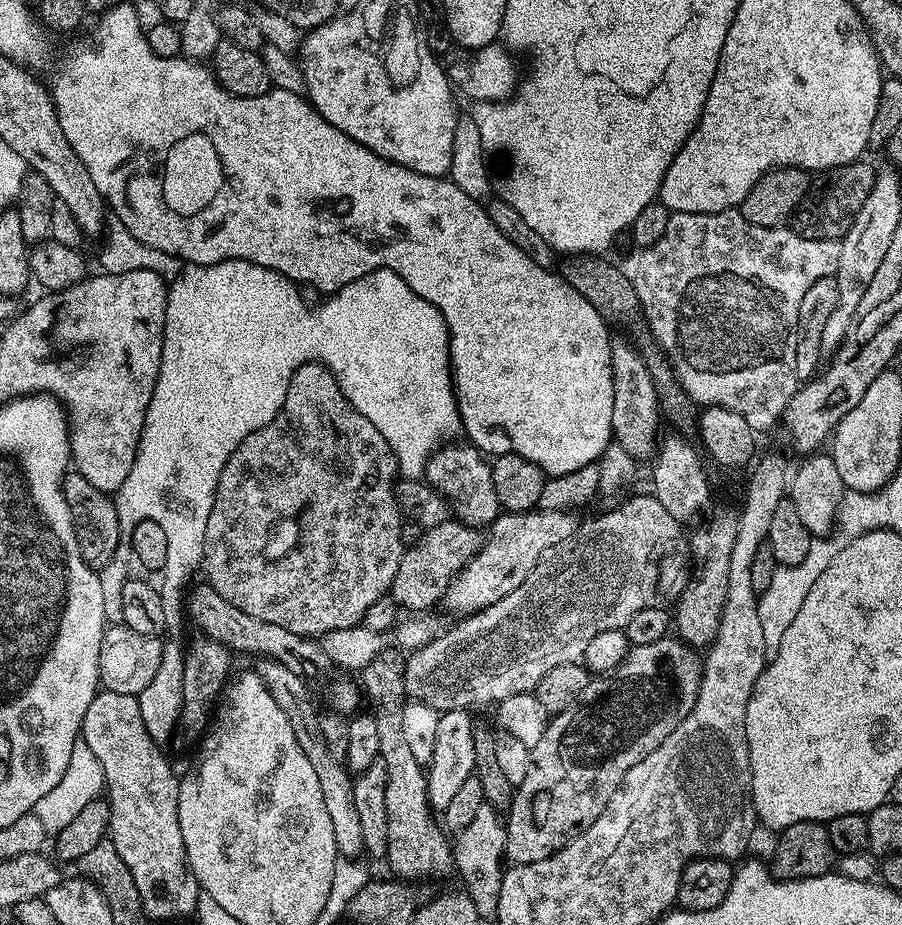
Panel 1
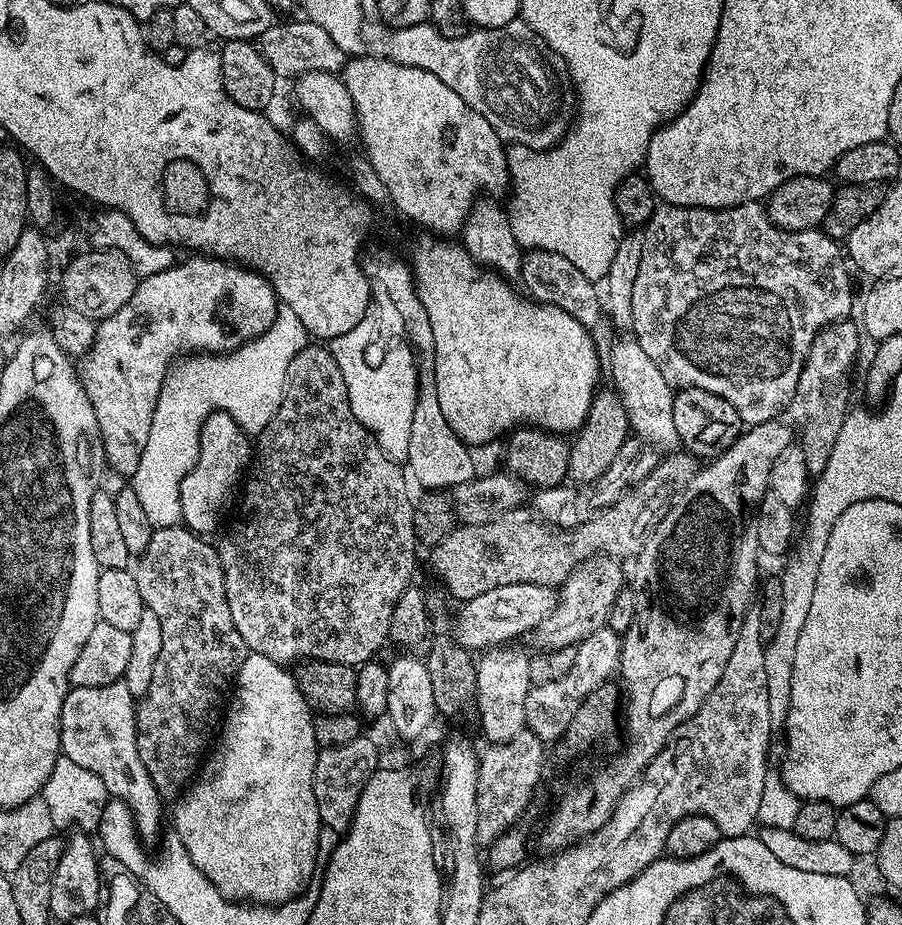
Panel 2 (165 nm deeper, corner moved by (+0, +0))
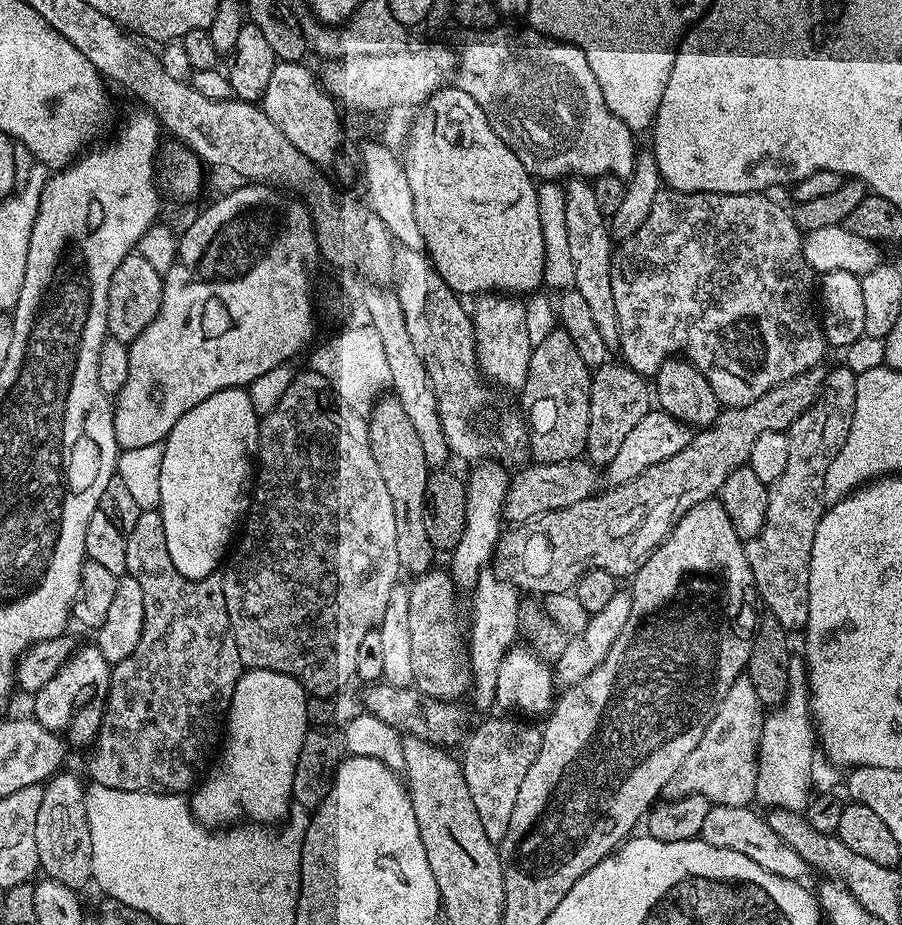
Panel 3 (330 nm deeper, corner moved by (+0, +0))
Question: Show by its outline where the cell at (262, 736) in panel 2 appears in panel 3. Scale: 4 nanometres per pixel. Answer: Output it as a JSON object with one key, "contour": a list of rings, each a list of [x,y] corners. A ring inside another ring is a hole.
{"contour":[[[253,668],[241,675],[232,695],[232,704],[228,708],[226,717],[228,741],[225,742],[224,749],[222,749],[223,744],[219,749],[219,752],[221,752],[220,757],[218,757],[219,752],[215,757],[215,760],[217,759],[216,765],[214,765],[214,760],[211,767],[207,769],[206,775],[199,781],[198,787],[190,796],[192,812],[201,824],[224,826],[229,822],[239,821],[243,817],[240,816],[243,812],[248,815],[245,817],[252,822],[280,822],[287,817],[290,805],[293,803],[294,770],[304,745],[304,737],[310,731],[308,702],[309,697],[302,685],[286,674],[274,670]]]}

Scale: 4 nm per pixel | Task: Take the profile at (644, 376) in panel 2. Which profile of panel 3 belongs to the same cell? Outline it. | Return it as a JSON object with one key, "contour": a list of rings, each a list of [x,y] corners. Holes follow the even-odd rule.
{"contour":[[[572,178],[564,188],[564,209],[566,210],[566,242],[570,246],[570,258],[574,262],[575,291],[586,298],[590,305],[590,314],[598,326],[598,332],[606,342],[609,350],[620,347],[620,327],[618,310],[614,310],[614,290],[610,290],[610,266],[614,241],[609,221],[598,210],[592,184],[584,178]]]}

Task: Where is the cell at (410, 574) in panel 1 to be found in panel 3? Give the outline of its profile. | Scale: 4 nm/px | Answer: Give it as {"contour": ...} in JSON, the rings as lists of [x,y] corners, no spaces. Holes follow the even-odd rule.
{"contour":[[[823,367],[807,368],[802,374],[766,390],[760,398],[742,408],[725,407],[711,428],[697,431],[690,443],[674,458],[650,466],[642,474],[625,484],[609,487],[608,492],[587,496],[582,502],[559,508],[538,516],[534,520],[501,531],[500,541],[494,551],[494,570],[504,580],[511,582],[524,594],[551,594],[572,592],[581,576],[589,568],[601,568],[617,578],[631,577],[637,572],[653,550],[668,537],[674,521],[681,520],[698,502],[713,499],[726,482],[727,476],[740,465],[747,465],[754,441],[763,432],[783,432],[812,405],[824,385]]]}

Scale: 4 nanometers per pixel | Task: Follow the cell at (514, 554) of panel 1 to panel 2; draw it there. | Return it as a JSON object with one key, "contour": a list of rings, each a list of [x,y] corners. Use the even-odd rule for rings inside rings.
{"contour":[[[629,438],[622,446],[622,450],[618,450],[614,462],[606,466],[606,474],[602,474],[602,478],[594,478],[594,482],[589,484],[565,482],[553,488],[539,489],[531,497],[531,507],[553,528],[581,528],[583,524],[590,522],[590,518],[618,502],[618,498],[628,489],[642,483],[653,472],[657,463],[658,452],[653,445],[639,438]]]}

